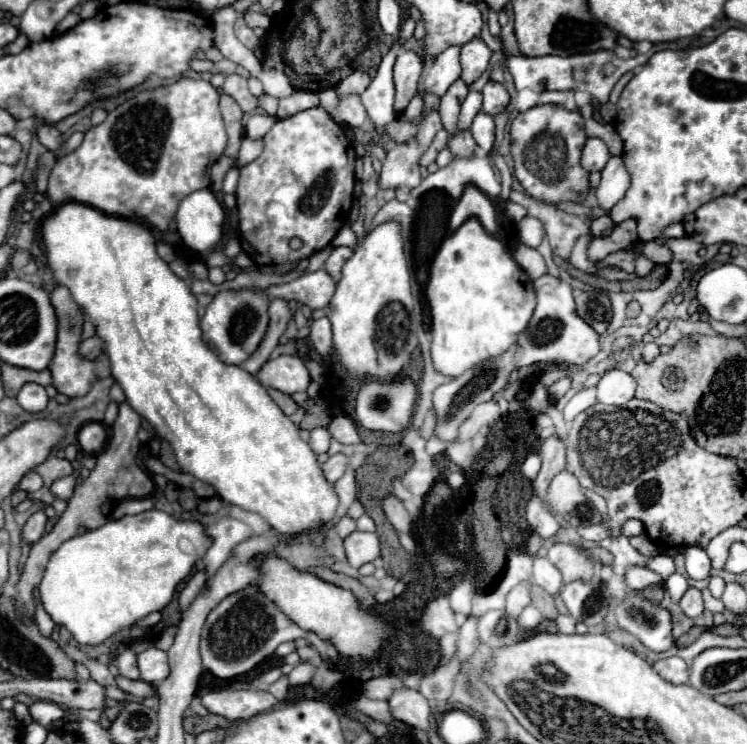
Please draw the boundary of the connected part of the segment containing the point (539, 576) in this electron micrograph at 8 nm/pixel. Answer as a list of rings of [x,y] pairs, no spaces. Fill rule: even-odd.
[[[537,557],[533,561],[533,583],[543,587],[551,595],[559,595],[561,589],[565,587],[565,583],[561,581],[559,569],[543,557]]]

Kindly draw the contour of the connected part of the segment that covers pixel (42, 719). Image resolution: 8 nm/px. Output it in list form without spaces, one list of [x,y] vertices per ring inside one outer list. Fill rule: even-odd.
[[[35,701],[29,705],[29,711],[33,721],[37,721],[43,727],[51,727],[54,722],[65,717],[65,711],[59,705],[49,701]]]

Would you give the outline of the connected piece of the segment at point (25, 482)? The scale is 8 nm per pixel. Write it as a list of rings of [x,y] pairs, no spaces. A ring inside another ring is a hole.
[[[35,471],[27,473],[19,483],[19,489],[25,489],[25,491],[39,491],[41,487],[43,487],[43,477]]]

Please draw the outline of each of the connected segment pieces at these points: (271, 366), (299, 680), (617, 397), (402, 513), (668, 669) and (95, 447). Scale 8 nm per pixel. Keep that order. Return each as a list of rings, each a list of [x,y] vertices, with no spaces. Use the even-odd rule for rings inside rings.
[[[279,355],[277,359],[269,359],[255,379],[263,387],[273,387],[287,395],[295,391],[307,391],[311,383],[309,371],[299,355]]]
[[[301,663],[301,665],[297,665],[297,667],[291,671],[291,675],[289,675],[289,685],[305,685],[305,683],[313,677],[313,673],[315,673],[315,667],[313,667],[313,665]]]
[[[613,369],[607,371],[597,383],[597,399],[599,403],[621,407],[625,405],[625,401],[631,401],[635,397],[635,389],[637,383],[629,373],[621,369]]]
[[[393,495],[385,497],[385,499],[383,499],[383,509],[385,509],[387,519],[391,521],[391,525],[393,525],[397,531],[411,535],[413,519],[411,519],[411,515],[407,513],[407,509],[403,507],[403,503],[401,503],[397,497],[393,497]]]
[[[669,657],[669,659],[661,659],[657,663],[653,663],[653,669],[669,683],[673,685],[681,685],[687,683],[687,673],[689,667],[681,657]]]
[[[103,423],[83,425],[79,431],[79,445],[87,453],[99,453],[107,443],[107,429]]]

